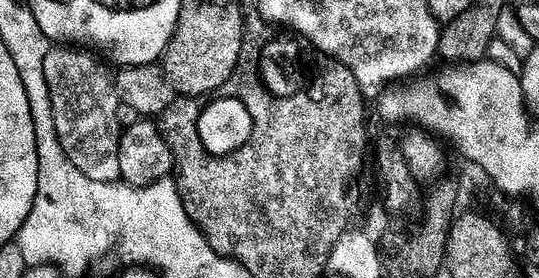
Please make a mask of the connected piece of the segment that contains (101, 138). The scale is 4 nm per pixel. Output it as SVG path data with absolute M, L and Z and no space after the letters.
M51 48L47 60L43 60L43 76L51 96L55 132L67 160L71 160L83 176L106 184L118 183L121 169L117 153L121 151L123 133L123 125L117 119L118 91L104 64L96 62L89 54L92 53L81 48Z

